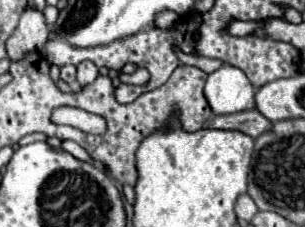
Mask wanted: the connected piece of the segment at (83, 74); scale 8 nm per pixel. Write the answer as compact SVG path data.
M81 62L81 64L77 64L77 82L81 84L81 86L85 86L85 84L91 84L95 78L99 76L99 68L93 64L93 62Z

